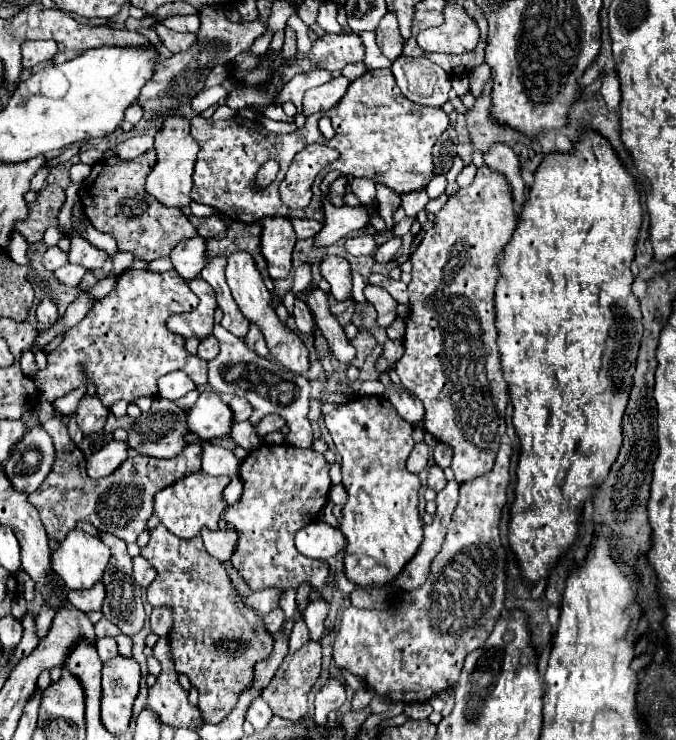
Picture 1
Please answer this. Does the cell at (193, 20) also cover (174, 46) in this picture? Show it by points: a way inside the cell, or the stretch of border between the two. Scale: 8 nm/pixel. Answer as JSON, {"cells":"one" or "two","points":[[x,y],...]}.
{"cells":"two","points":[[161,22],[164,26],[167,26],[169,29],[176,30],[176,32],[191,32],[196,34]]}

